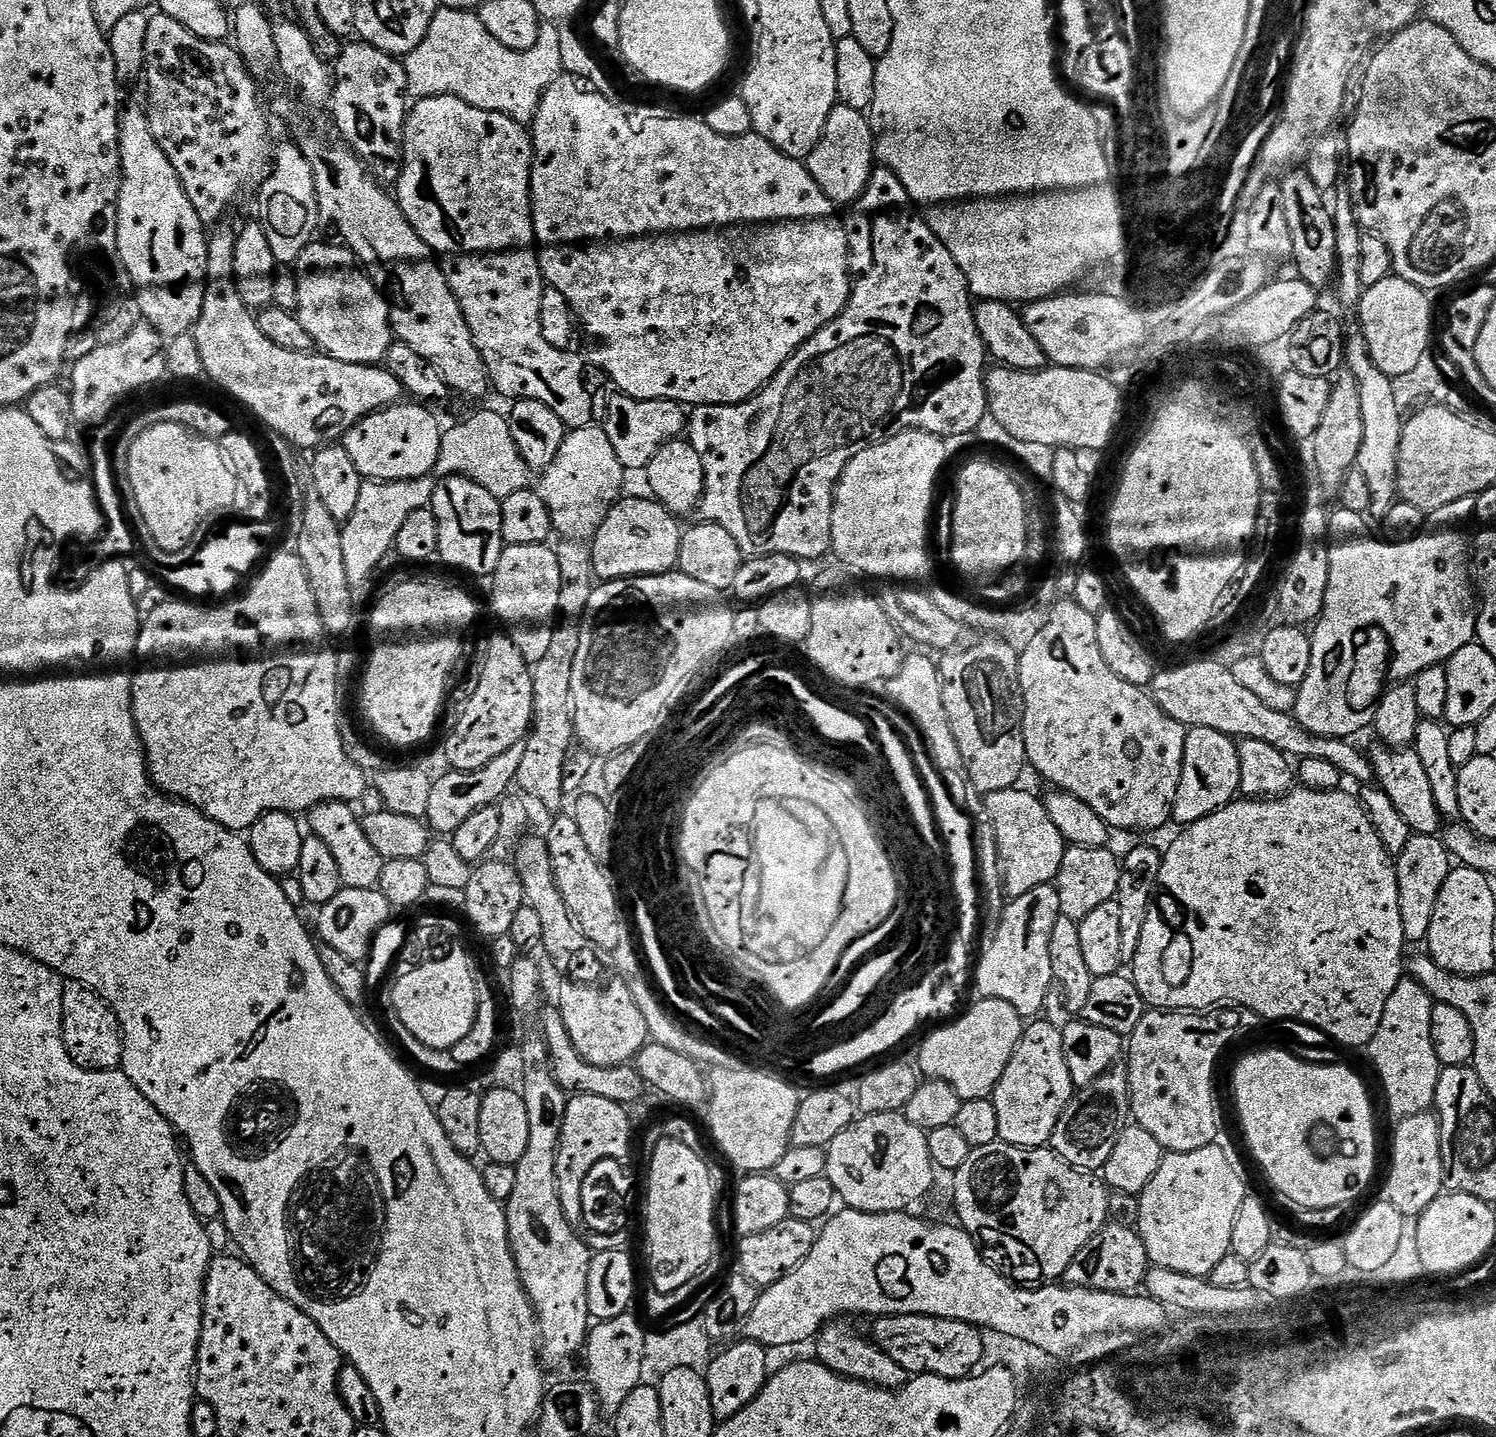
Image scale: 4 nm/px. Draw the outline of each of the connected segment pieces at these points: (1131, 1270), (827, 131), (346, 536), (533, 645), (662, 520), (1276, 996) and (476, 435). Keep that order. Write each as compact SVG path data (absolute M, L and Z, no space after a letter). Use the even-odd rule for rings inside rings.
M1109 1222L1082 1246L1082 1250L1078 1250L1078 1254L1074 1254L1074 1262L1066 1266L1062 1280L1074 1288L1132 1294L1143 1285L1149 1269L1150 1261L1139 1231Z
M837 102L826 118L818 146L806 157L814 182L832 200L833 205L851 206L866 190L874 167L874 137L869 117Z
M423 476L417 480L370 480L362 486L362 494L358 497L358 506L350 518L342 524L342 555L346 562L346 578L350 578L350 586L360 590L368 584L368 579L376 572L376 567L384 560L387 552L393 551L398 530L406 523L406 518L418 510L429 507L432 502L434 480L432 476Z
M547 543L507 545L490 583L492 608L508 627L505 629L514 646L518 646L529 666L542 662L546 649L550 647L550 638L560 611L562 574L558 570L555 547Z
M632 496L629 500L617 500L592 537L592 571L601 581L625 580L628 576L660 576L677 567L681 525L676 525L677 517L655 499L647 499Z
M1296 786L1291 792L1275 798L1237 798L1214 814L1187 825L1181 831L1184 833L1168 849L1163 849L1158 891L1150 914L1146 914L1146 926L1142 926L1138 954L1134 954L1134 962L1130 965L1130 979L1136 983L1145 1005L1156 1010L1208 1010L1229 1004L1249 1008L1257 1017L1264 1019L1265 1016L1269 1022L1298 1020L1309 1024L1327 1033L1340 1046L1349 1044L1352 1048L1363 1049L1368 1045L1378 1030L1378 1022L1382 1022L1386 1001L1405 975L1406 941L1402 934L1402 914L1398 911L1398 882L1393 857L1382 846L1363 804L1353 793L1351 796L1344 791L1319 792Z
M476 412L469 420L456 424L440 438L440 453L435 475L465 476L490 490L502 502L510 494L529 487L533 482L533 469L522 458L514 438L510 438L510 426L503 415L496 412Z

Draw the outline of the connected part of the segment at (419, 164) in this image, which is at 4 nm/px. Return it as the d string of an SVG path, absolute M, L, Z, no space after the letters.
M426 96L426 97L423 97L423 98L420 98L420 99L417 99L417 100L416 100L416 101L415 101L415 103L413 103L413 104L416 104L416 105L414 105L414 106L413 106L413 108L412 108L412 105L411 105L411 108L410 108L410 111L409 111L409 112L408 112L408 113L407 113L407 116L406 116L406 119L405 119L405 122L404 122L404 155L403 155L403 157L402 157L402 163L401 163L401 166L400 166L400 179L399 179L399 180L397 180L397 181L396 181L396 183L395 183L395 185L394 185L394 196L395 196L395 199L396 199L396 200L397 200L397 201L398 201L398 203L399 203L399 205L400 205L400 209L401 209L401 210L402 210L402 211L404 211L404 217L406 217L406 219L408 219L408 221L409 221L409 222L410 222L410 226L414 226L414 230L415 230L415 231L416 231L416 232L417 232L417 234L419 234L419 235L420 235L420 237L421 237L421 238L422 238L422 242L426 242L426 246L427 246L427 247L428 247L428 248L430 248L430 249L432 249L432 251L433 251L433 253L434 253L434 255L435 255L435 257L436 257L436 259L437 259L437 261L438 261L438 263L439 263L439 265L440 265L440 267L441 267L441 268L443 268L443 270L444 270L444 276L445 276L445 278L447 278L447 280L448 280L448 285L449 285L449 286L450 286L450 290L451 290L451 291L452 291L452 292L453 292L453 294L455 294L455 296L456 296L456 301L457 301L457 302L458 302L458 306L459 306L459 307L460 307L460 309L461 309L461 310L462 310L462 314L463 314L463 315L464 315L464 317L465 317L465 318L466 318L466 322L467 322L467 323L468 323L468 325L469 325L469 326L470 326L470 334L471 334L471 335L472 335L472 337L473 337L473 338L474 338L474 346L478 346L478 354L482 354L482 362L483 362L483 363L484 363L484 365L485 365L485 366L486 366L486 370L487 370L487 371L488 371L488 379L489 379L489 381L490 381L490 384L491 384L491 387L492 387L492 388L493 388L493 389L495 389L495 391L496 391L496 388L497 388L497 390L498 390L498 391L500 391L500 392L501 392L501 394L502 394L502 395L504 395L504 396L509 396L509 398L510 398L510 399L509 399L509 401L512 401L512 402L515 402L515 401L517 401L517 400L537 400L537 401L538 401L538 402L542 402L542 406L550 406L550 410L554 410L554 414L558 414L558 418L562 418L562 422L563 422L563 423L564 423L564 426L565 426L565 429L568 429L568 430L571 430L571 429L574 429L574 428L594 428L594 427L597 427L597 425L599 425L599 424L600 424L600 423L601 423L601 421L603 421L603 419L604 419L604 415L605 415L605 414L606 414L606 410L607 410L607 409L608 409L608 397L609 397L609 395L610 395L610 392L609 392L609 389L608 389L608 390L606 390L606 389L604 389L604 388L603 388L603 386L602 386L602 385L600 385L600 384L592 384L592 380L591 380L591 378L590 378L590 377L588 377L588 368L589 368L589 365L588 365L588 364L587 364L587 363L586 363L586 360L585 360L585 364L586 364L586 365L584 365L584 360L583 360L583 358L582 358L582 357L580 357L580 356L575 356L575 354L574 354L574 353L575 353L575 351L572 351L572 350L569 350L569 351L566 351L566 352L563 352L563 351L562 351L562 350L558 350L558 349L557 349L557 348L555 348L555 347L554 347L554 346L550 346L550 342L546 342L546 338L542 338L542 326L541 326L541 325L540 325L540 323L539 323L539 322L538 322L538 306L542 306L542 294L543 294L543 293L544 293L544 289L545 289L545 287L546 287L546 285L545 285L545 283L544 283L544 275L543 275L543 274L542 274L542 273L540 273L540 258L539 258L539 255L538 255L538 252L537 252L537 249L536 249L536 248L535 248L535 247L534 247L534 245L535 245L535 244L536 244L536 231L535 231L535 230L534 230L534 226L533 226L533 225L532 225L532 138L531 138L531 135L530 135L530 132L529 132L529 129L528 129L528 128L527 128L527 127L525 127L525 125L523 125L523 124L520 124L520 123L518 123L518 121L516 121L516 120L515 120L515 119L514 119L514 118L510 118L510 117L509 117L509 116L507 116L507 115L506 115L506 114L502 114L502 113L501 113L501 112L491 112L491 111L490 111L490 110L482 110L482 109L481 109L481 108L479 108L479 107L478 107L478 106L470 106L470 105L469 105L469 104L467 104L467 103L466 103L466 101L464 101L464 100L463 100L463 99L462 99L462 98L458 98L458 97L457 97L457 96Z

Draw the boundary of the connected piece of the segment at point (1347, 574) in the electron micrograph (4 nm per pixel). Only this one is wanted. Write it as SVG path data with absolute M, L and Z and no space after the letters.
M1467 496L1466 498L1458 498L1458 502L1450 502L1450 506L1442 506L1438 509L1437 512L1431 513L1427 517L1426 527L1423 532L1418 533L1414 538L1410 538L1409 540L1397 540L1395 542L1389 542L1387 539L1379 538L1380 540L1375 540L1374 537L1368 536L1368 532L1364 529L1364 519L1365 517L1361 515L1361 513L1355 512L1354 510L1346 510L1345 508L1337 507L1335 509L1336 513L1333 511L1331 515L1328 517L1328 538L1331 543L1328 545L1328 553L1330 554L1330 586L1326 586L1326 602L1324 603L1324 609L1322 610L1322 614L1320 615L1320 619L1315 621L1314 627L1311 629L1310 637L1312 642L1312 653L1310 654L1310 670L1309 673L1306 674L1306 678L1301 682L1298 687L1298 691L1296 693L1296 704L1294 709L1294 715L1306 730L1310 732L1310 734L1316 734L1318 736L1339 736L1341 738L1352 738L1355 737L1355 732L1360 732L1364 727L1371 725L1376 718L1376 705L1380 702L1380 697L1384 695L1386 689L1394 684L1402 684L1408 681L1411 681L1415 676L1421 672L1422 670L1426 670L1430 666L1434 666L1435 664L1444 664L1448 661L1448 659L1454 654L1458 654L1458 650L1462 650L1462 646L1466 646L1467 644L1473 643L1476 640L1476 618L1478 615L1478 604L1474 599L1474 584L1470 579L1470 544L1464 541L1464 536L1459 532L1456 527L1459 526L1463 520L1471 521L1473 519L1475 510L1476 510L1476 502L1477 497Z

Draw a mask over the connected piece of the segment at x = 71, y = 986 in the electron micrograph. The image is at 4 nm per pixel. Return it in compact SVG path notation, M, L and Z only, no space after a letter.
M77 980L65 981L62 1016L63 1042L76 1066L91 1072L108 1072L123 1065L124 1035L117 1015L100 995Z

